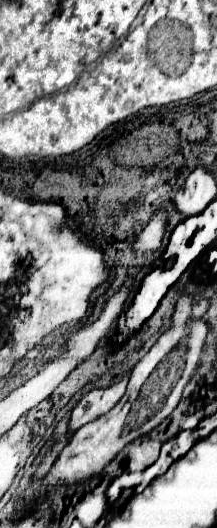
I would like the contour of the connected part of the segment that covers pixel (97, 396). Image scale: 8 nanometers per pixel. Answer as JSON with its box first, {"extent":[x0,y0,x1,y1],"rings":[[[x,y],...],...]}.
{"extent":[69,378,127,434],"rings":[[[121,378],[119,382],[107,386],[107,388],[95,388],[91,392],[87,392],[83,396],[83,400],[73,408],[71,412],[71,420],[69,420],[69,434],[73,434],[75,430],[79,430],[81,426],[97,420],[99,416],[107,414],[125,394],[125,386],[127,386],[127,378]]]}

